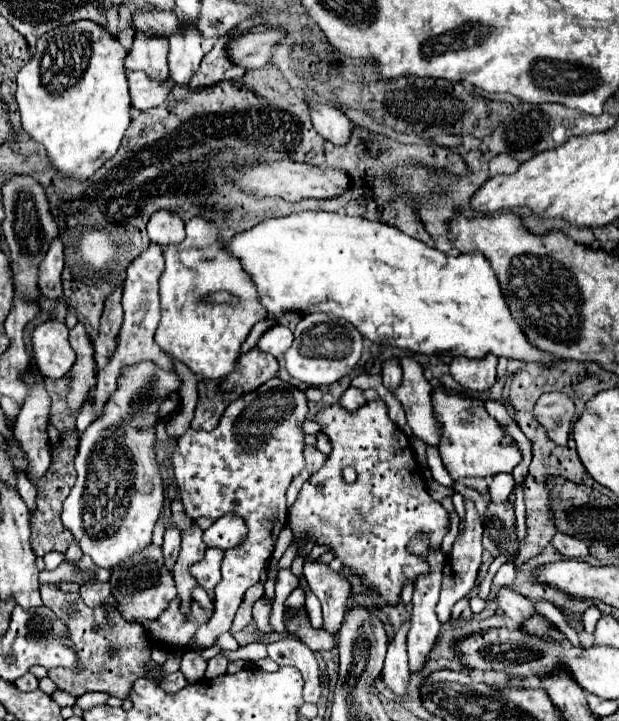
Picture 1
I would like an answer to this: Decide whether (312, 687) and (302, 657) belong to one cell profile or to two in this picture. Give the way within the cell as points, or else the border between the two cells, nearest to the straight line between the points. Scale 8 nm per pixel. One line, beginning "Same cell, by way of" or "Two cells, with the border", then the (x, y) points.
Same cell, by way of (311, 671)

